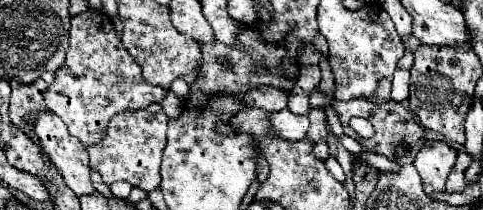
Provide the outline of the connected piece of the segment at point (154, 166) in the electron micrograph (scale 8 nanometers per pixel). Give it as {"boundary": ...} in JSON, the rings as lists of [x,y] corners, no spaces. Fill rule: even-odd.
{"boundary":[[[159,104],[147,106],[145,110],[135,112],[121,112],[111,118],[107,126],[107,136],[99,142],[89,146],[89,168],[99,172],[103,182],[111,186],[113,182],[125,180],[135,188],[145,190],[147,194],[159,188],[161,174],[161,156],[167,142],[167,116]]]}

